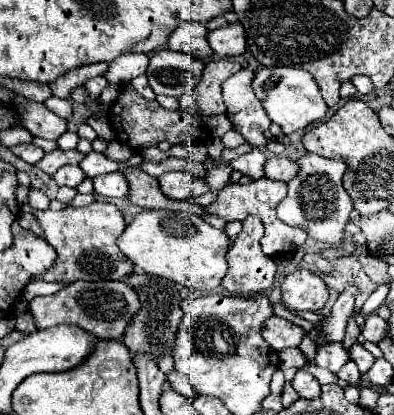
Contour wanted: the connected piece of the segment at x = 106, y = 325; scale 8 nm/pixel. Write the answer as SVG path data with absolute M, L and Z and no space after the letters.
M73 282L65 288L61 288L57 294L51 296L37 296L29 302L29 310L35 318L37 330L51 328L55 324L75 324L91 334L95 334L101 340L113 340L121 338L125 332L125 326L133 320L133 314L141 308L141 300L137 298L137 292L125 284L125 282Z

